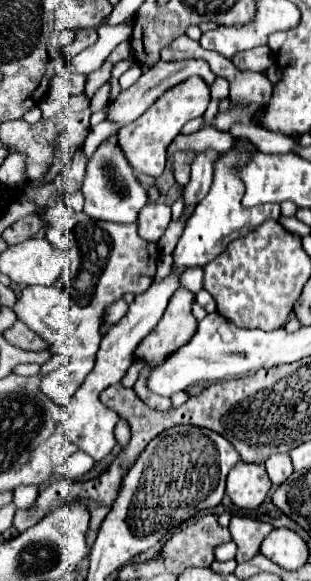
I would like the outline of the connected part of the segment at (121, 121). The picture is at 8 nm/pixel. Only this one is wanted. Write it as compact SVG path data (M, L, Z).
M160 60L160 62L154 64L148 72L144 72L144 74L138 78L136 84L132 84L132 86L126 88L126 90L122 90L114 100L108 102L108 106L106 106L106 120L112 122L112 124L116 124L118 130L122 130L122 128L128 126L130 122L134 122L138 116L142 116L142 114L154 104L154 100L156 100L158 96L162 96L166 90L170 90L172 86L176 86L176 84L180 84L180 82L192 78L192 76L200 76L200 78L202 78L206 84L210 84L210 86L212 86L212 82L216 80L216 74L210 70L210 66L208 66L206 60L180 60L180 62L162 62L162 60Z

